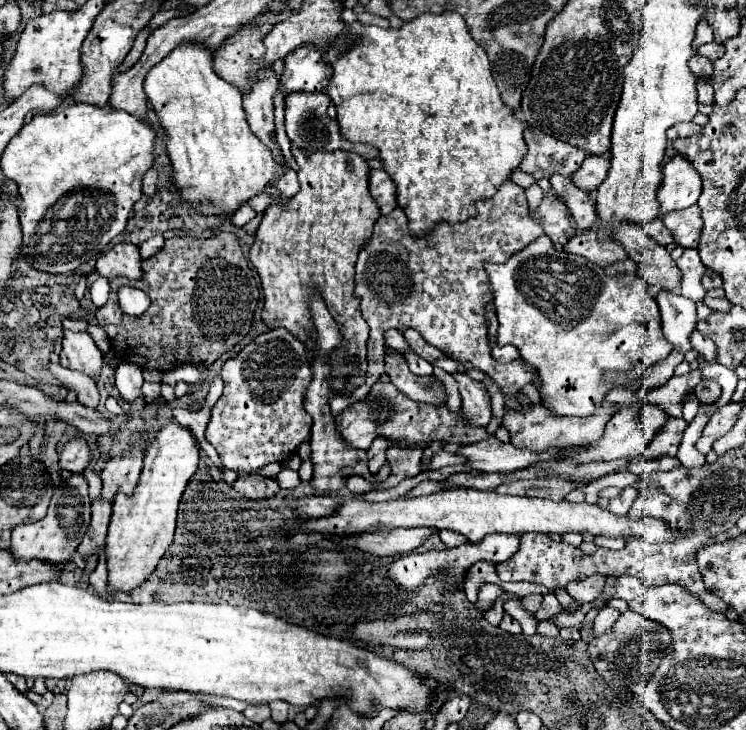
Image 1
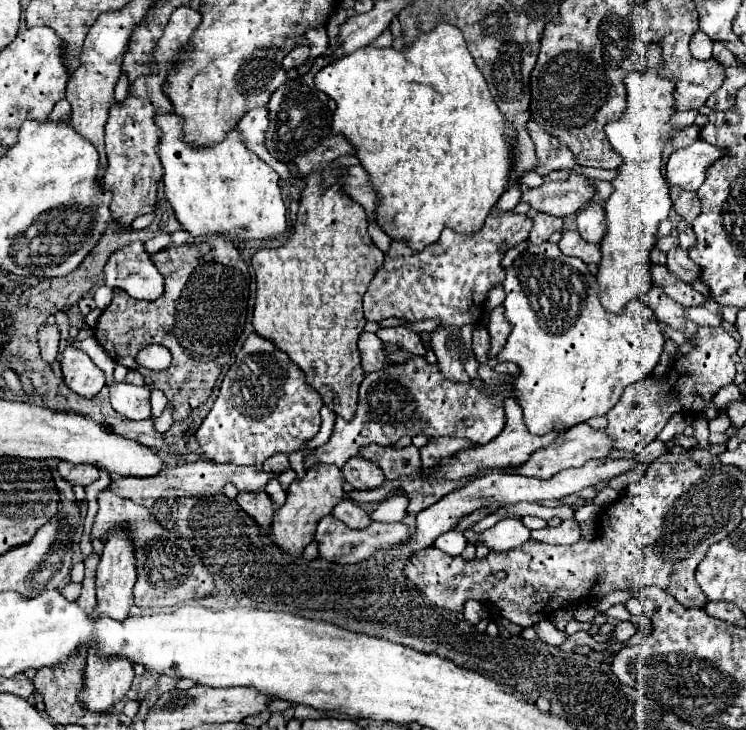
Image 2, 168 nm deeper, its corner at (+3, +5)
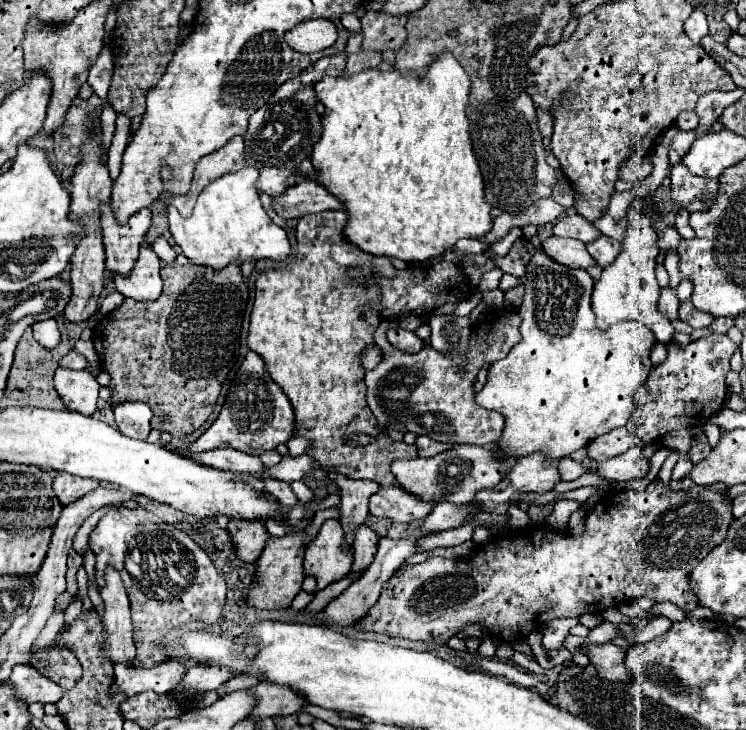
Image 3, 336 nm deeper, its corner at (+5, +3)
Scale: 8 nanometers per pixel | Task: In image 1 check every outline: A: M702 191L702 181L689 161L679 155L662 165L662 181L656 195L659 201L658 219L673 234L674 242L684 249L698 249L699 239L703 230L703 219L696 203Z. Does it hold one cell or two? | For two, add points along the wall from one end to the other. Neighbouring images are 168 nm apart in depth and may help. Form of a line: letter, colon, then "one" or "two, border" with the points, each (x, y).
A: two, border (695, 204), (692, 203), (682, 209), (669, 211), (659, 218)

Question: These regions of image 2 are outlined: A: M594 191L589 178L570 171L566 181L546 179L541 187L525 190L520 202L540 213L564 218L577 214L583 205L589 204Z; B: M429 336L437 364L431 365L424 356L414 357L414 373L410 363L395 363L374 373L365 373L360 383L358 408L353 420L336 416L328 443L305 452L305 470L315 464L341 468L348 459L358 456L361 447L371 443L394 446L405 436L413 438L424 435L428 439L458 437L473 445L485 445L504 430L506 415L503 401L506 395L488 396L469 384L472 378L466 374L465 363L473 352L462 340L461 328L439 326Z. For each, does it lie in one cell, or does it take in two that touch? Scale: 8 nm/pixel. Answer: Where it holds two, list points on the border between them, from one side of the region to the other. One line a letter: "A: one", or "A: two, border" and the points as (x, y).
A: one
B: two, border (437, 363), (439, 370), (450, 380), (468, 381)

